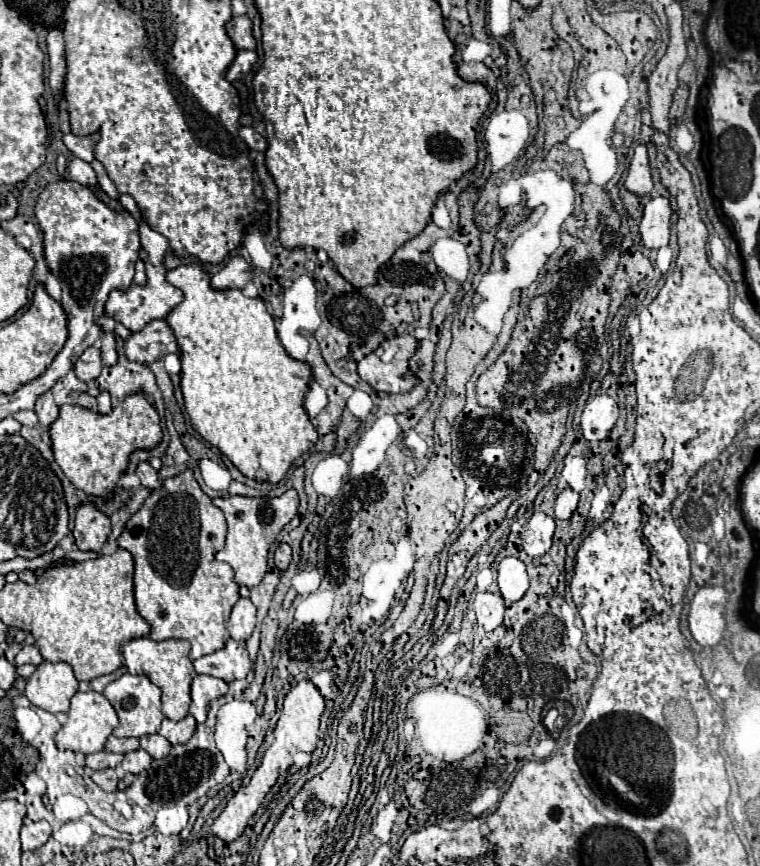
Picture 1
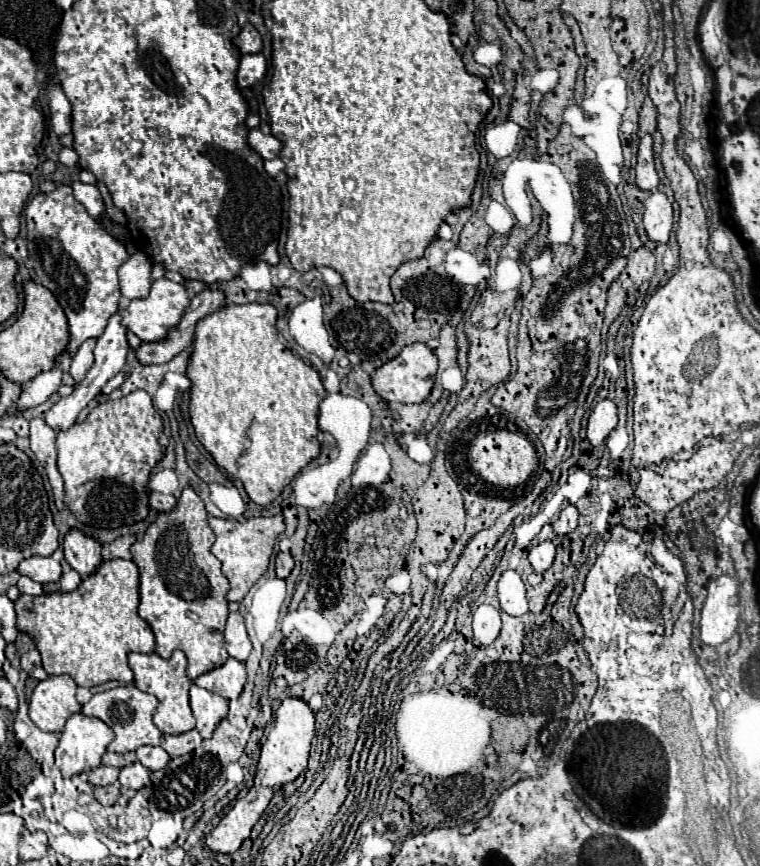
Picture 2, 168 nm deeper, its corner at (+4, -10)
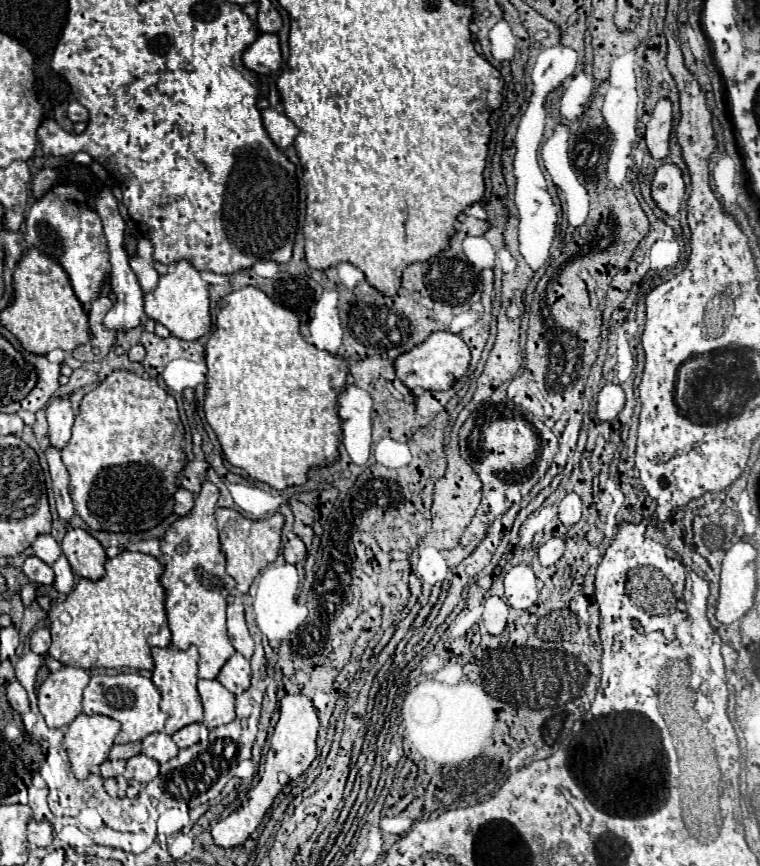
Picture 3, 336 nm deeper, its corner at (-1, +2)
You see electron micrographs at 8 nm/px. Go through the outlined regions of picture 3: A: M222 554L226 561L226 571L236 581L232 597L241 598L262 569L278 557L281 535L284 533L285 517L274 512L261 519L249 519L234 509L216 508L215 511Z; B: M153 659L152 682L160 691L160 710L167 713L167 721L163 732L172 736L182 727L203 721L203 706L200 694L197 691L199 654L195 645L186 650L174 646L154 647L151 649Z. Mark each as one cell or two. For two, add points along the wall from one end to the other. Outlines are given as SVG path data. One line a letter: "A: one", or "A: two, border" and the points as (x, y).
A: one
B: one

